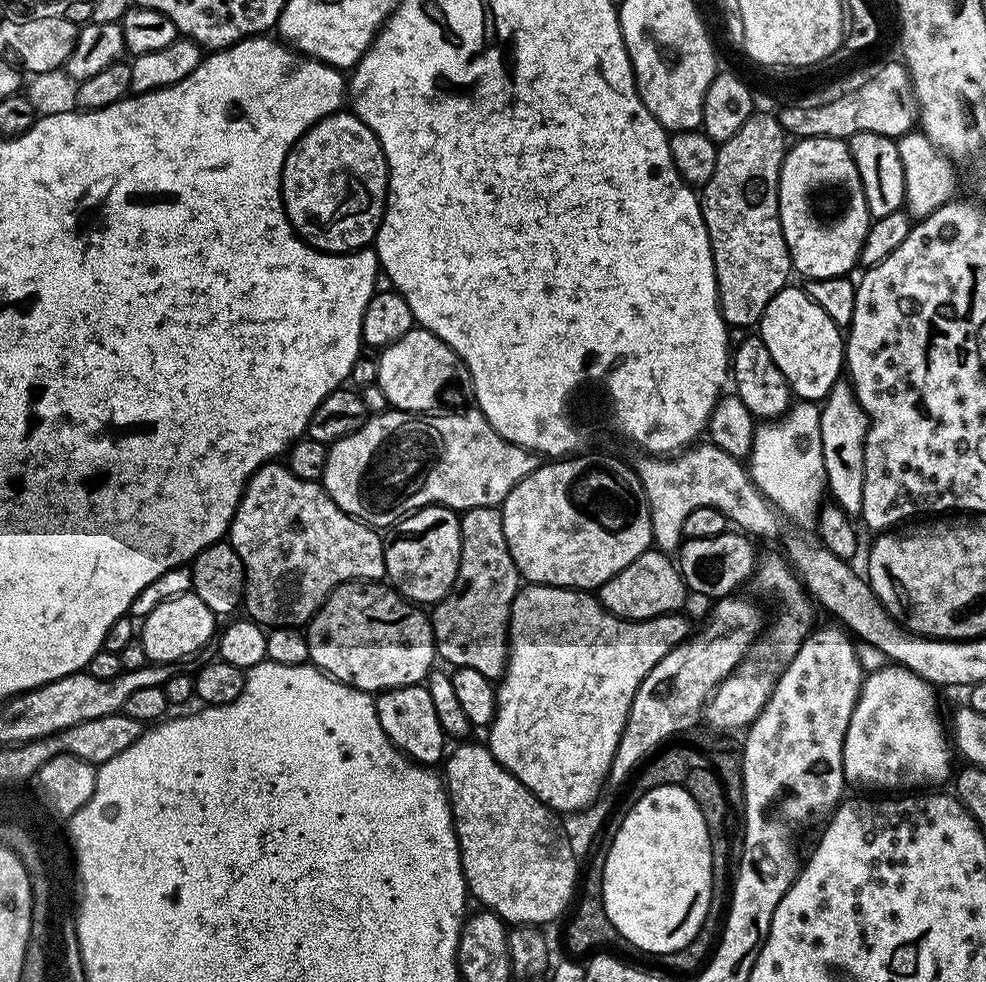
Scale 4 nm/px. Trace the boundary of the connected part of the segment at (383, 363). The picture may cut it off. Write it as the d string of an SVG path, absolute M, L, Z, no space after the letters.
M413 327L411 332L398 338L398 342L383 349L378 359L380 365L376 383L397 412L432 414L459 405L456 403L460 396L467 397L472 391L472 376L468 367L460 361L460 355L425 328Z

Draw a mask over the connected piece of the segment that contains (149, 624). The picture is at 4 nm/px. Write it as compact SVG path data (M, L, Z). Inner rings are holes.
M194 591L183 592L174 598L166 598L166 602L158 602L150 614L143 617L138 628L138 638L142 642L142 650L146 650L146 658L154 664L179 665L179 660L200 652L213 643L218 632L216 613L198 598Z

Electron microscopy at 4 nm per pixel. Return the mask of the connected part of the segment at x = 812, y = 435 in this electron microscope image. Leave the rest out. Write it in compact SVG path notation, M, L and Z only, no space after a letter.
M796 402L783 416L779 417L778 422L761 423L754 434L752 450L746 457L746 469L758 491L787 519L789 516L790 519L797 520L800 524L806 523L807 520L815 521L818 509L822 504L820 495L825 495L826 492L822 434L820 433L820 408L812 402Z

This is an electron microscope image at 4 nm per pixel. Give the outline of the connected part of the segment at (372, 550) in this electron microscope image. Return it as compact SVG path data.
M280 462L263 464L248 480L244 496L226 533L244 567L243 607L261 626L294 628L307 625L324 605L324 599L338 586L353 582L380 582L384 575L384 540L381 533L363 520L347 516L328 497L323 483L295 476Z

